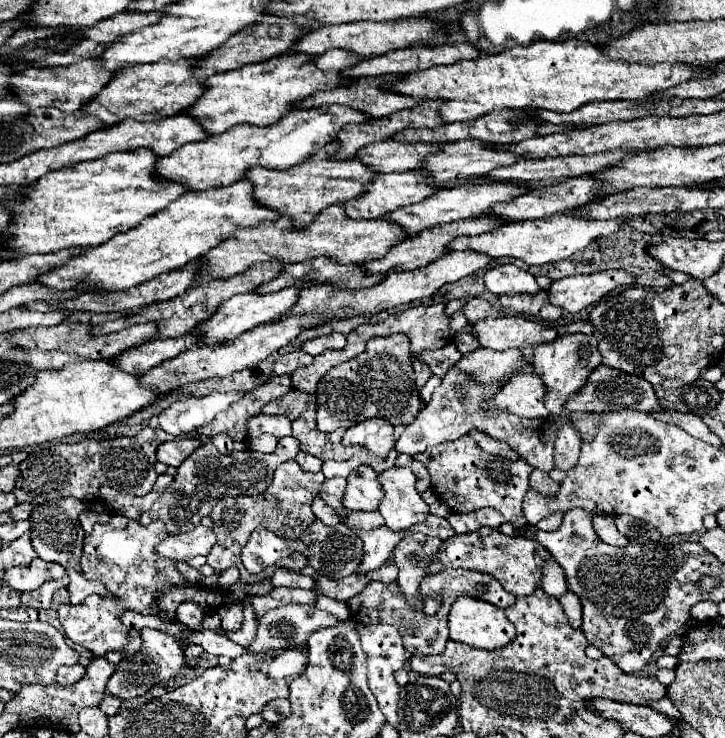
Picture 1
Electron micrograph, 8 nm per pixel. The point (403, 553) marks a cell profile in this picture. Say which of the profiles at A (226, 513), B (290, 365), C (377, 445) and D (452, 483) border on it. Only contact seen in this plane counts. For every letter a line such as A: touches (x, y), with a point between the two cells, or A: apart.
A: apart
B: apart
C: apart
D: apart

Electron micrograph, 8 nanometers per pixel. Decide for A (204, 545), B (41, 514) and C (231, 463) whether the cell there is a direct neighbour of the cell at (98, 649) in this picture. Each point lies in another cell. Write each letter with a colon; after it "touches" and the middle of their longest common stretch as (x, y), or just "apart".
A: touches (160, 554)
B: touches (88, 579)
C: touches (155, 520)

